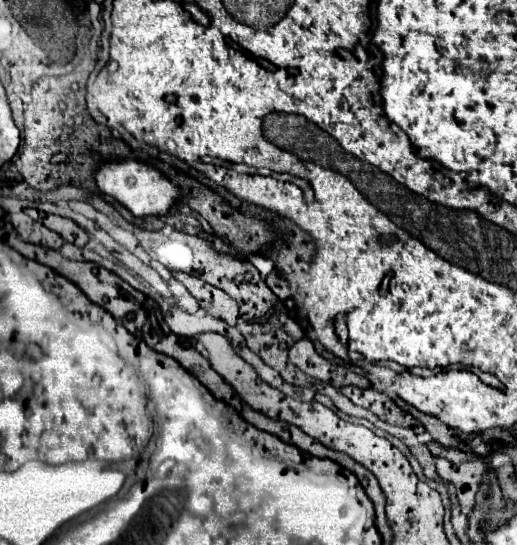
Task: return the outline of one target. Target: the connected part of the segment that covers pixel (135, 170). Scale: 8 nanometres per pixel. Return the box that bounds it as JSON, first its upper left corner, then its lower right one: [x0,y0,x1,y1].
[96,160,180,216]

